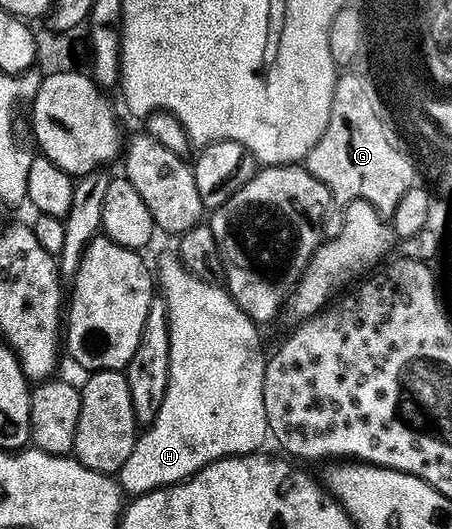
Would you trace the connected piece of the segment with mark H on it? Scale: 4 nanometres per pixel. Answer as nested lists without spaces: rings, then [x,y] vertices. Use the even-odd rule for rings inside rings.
[[[168,252],[162,256],[159,267],[157,269],[157,286],[161,291],[161,296],[167,302],[167,315],[173,318],[173,325],[171,326],[171,363],[169,370],[175,370],[175,376],[183,378],[183,374],[191,374],[191,376],[199,376],[199,378],[207,378],[211,380],[211,386],[219,386],[219,394],[223,398],[223,402],[165,402],[161,404],[161,412],[157,416],[157,420],[153,426],[146,427],[139,435],[139,443],[133,448],[133,456],[129,456],[129,460],[125,460],[125,468],[121,468],[117,475],[117,481],[123,488],[124,495],[138,496],[141,494],[152,494],[154,490],[161,490],[164,486],[175,486],[179,482],[186,482],[195,474],[200,474],[206,466],[212,466],[214,462],[220,462],[222,458],[238,458],[244,454],[257,454],[264,449],[263,446],[269,442],[269,435],[271,429],[269,428],[269,420],[265,412],[265,376],[267,375],[267,364],[269,361],[268,355],[263,355],[263,342],[259,339],[260,327],[252,318],[247,315],[243,309],[237,305],[227,293],[222,285],[214,282],[203,282],[197,276],[193,276],[179,261],[174,253]],[[231,344],[237,344],[237,354],[233,354],[229,348]]]

